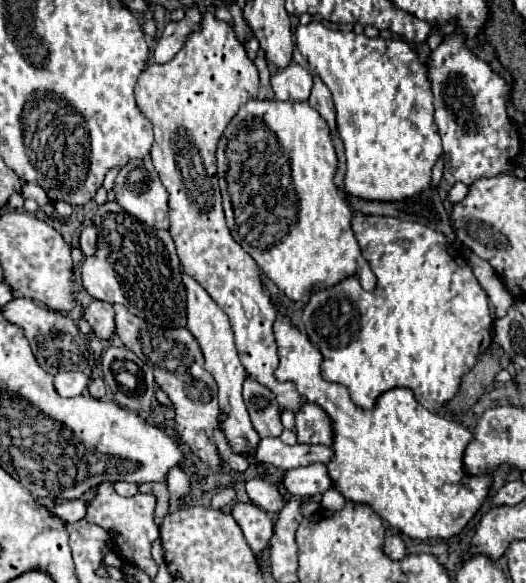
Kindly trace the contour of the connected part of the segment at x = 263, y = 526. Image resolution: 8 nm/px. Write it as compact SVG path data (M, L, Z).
M233 502L231 516L243 530L243 534L255 554L259 554L263 548L267 548L269 538L273 534L273 520L265 510L261 510L255 504Z

